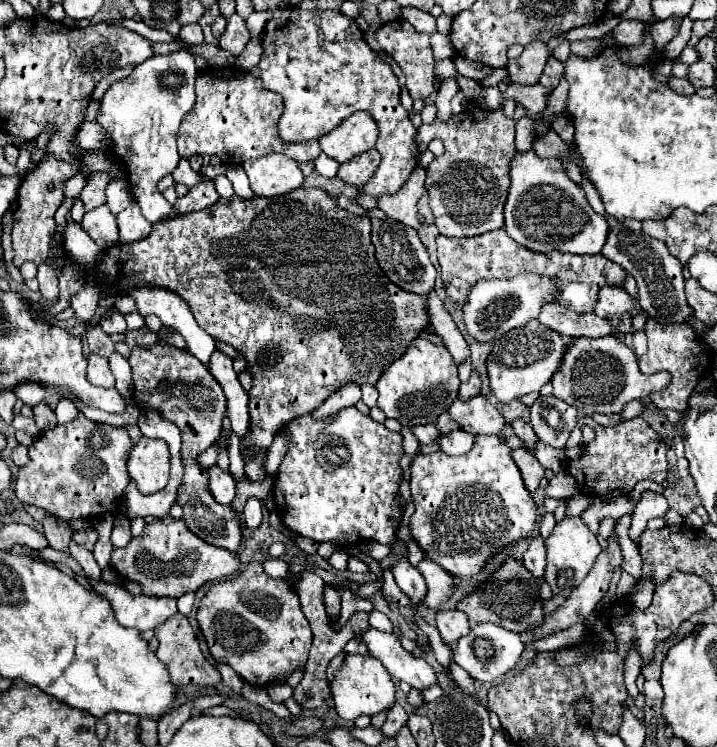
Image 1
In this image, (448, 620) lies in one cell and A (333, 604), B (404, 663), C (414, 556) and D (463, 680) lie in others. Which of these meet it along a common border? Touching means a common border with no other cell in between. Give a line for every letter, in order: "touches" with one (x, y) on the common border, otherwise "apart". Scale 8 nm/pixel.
A: apart
B: apart
C: apart
D: apart

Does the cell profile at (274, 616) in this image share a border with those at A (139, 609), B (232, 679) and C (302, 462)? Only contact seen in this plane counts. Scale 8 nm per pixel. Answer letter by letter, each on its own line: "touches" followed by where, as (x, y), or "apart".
A: apart
B: touches (233, 670)
C: apart

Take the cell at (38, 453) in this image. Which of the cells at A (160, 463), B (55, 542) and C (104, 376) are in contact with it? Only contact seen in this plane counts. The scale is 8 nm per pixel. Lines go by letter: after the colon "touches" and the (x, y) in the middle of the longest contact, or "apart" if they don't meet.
A: touches (126, 462)
B: touches (59, 517)
C: apart

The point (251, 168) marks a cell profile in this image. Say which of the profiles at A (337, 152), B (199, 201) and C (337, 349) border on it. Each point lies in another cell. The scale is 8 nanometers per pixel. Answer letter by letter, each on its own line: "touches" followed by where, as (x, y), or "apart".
A: apart
B: apart
C: touches (278, 195)

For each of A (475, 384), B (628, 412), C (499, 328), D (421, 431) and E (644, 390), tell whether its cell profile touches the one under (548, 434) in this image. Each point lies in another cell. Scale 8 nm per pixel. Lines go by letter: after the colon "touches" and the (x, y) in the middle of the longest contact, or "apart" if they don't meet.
A: apart
B: apart
C: apart
D: apart
E: touches (565, 402)

